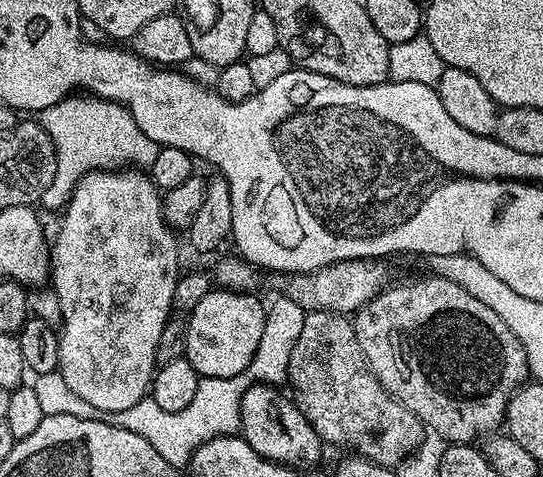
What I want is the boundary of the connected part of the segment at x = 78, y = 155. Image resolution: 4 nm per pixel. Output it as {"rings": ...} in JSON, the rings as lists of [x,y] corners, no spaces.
{"rings":[[[71,95],[41,110],[38,121],[56,147],[55,178],[39,201],[44,211],[64,209],[73,188],[84,174],[101,169],[118,171],[127,167],[149,167],[160,148],[125,106],[94,95]]]}

